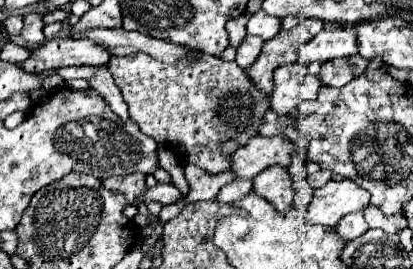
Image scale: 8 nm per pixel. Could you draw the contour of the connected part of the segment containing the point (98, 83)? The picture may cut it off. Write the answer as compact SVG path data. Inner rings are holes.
M98 70L98 74L90 80L90 86L100 92L104 96L104 100L108 102L108 106L112 108L112 112L116 112L120 116L120 120L128 120L128 106L122 100L122 92L118 90L118 86L114 84L112 76L108 70Z

